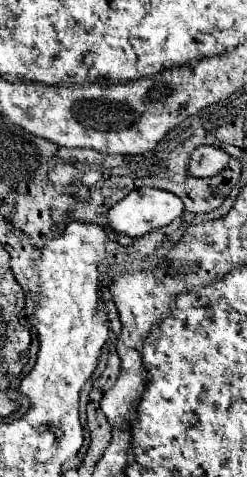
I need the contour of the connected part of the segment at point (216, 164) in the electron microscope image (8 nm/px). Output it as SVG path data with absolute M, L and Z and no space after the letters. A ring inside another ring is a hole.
M200 145L190 157L188 171L194 177L212 177L212 175L218 175L222 169L226 169L228 161L230 161L230 155L220 147Z

